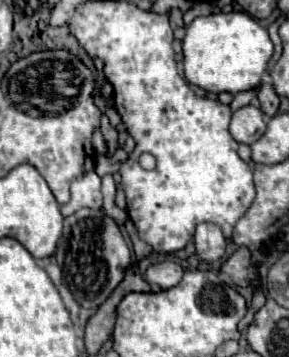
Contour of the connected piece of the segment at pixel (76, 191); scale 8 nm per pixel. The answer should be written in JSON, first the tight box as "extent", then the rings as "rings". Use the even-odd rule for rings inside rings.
{"extent":[62,171,102,217],"rings":[[[88,171],[82,173],[80,177],[76,177],[72,181],[70,187],[72,199],[70,203],[62,205],[62,215],[68,217],[74,211],[82,209],[82,207],[90,207],[90,209],[102,209],[102,191],[100,191],[100,177],[96,175],[96,171]]]}

